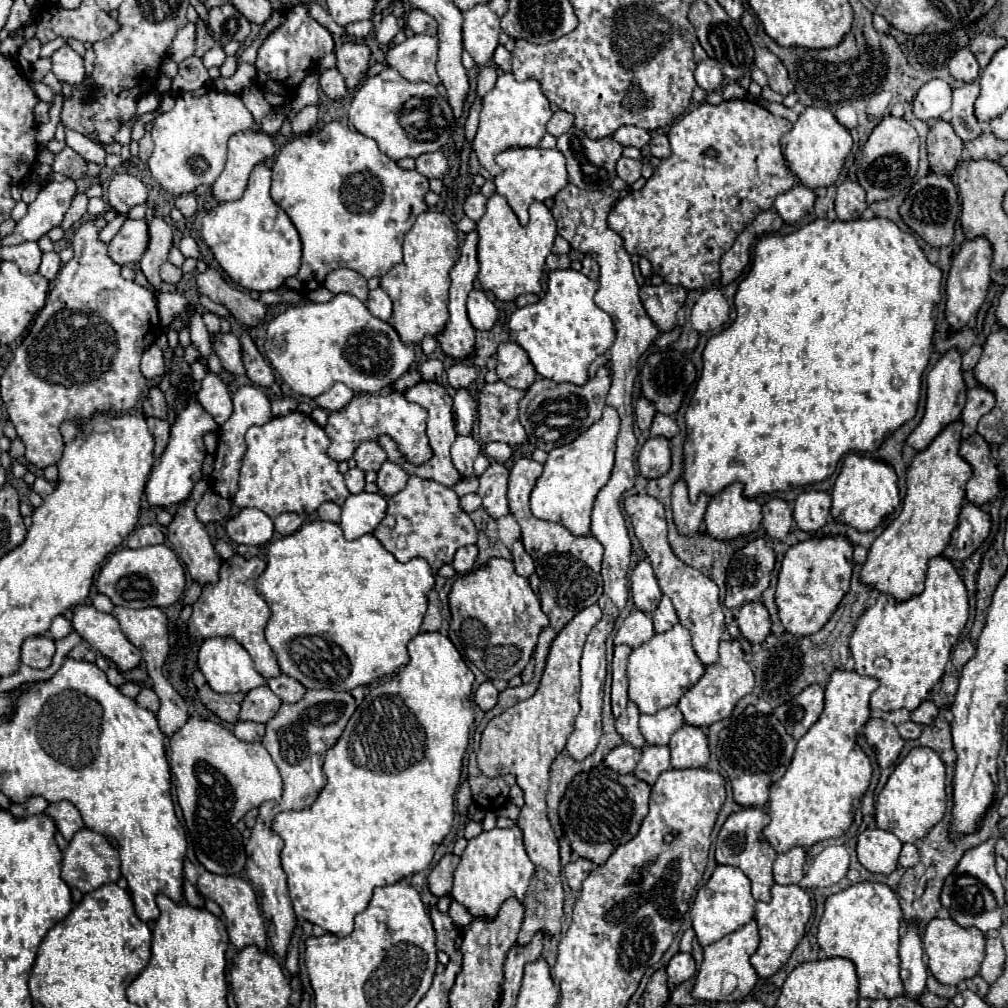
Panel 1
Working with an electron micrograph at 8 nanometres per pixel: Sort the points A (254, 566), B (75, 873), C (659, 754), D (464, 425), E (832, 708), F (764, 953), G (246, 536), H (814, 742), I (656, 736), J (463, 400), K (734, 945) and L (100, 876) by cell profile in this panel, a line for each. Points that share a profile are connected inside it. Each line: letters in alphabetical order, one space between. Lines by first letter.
A
B L
C
D J
E H
F
G
I
K

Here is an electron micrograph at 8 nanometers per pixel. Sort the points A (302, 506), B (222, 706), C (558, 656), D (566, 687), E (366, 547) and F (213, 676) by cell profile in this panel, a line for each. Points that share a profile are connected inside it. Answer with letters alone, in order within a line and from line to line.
A
B
C D
E
F

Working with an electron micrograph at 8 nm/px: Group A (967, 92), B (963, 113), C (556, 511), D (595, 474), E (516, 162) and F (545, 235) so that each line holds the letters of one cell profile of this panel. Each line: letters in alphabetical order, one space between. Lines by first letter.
A B
C D
E
F

